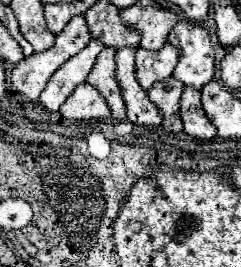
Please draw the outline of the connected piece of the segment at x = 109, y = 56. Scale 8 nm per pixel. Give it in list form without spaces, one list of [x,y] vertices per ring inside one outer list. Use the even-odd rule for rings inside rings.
[[[104,48],[92,68],[92,72],[88,74],[88,84],[92,82],[94,88],[104,96],[104,100],[108,102],[110,110],[112,110],[112,118],[114,120],[124,120],[126,118],[126,108],[124,108],[124,100],[120,94],[120,88],[116,84],[116,76],[114,76],[114,48]]]

